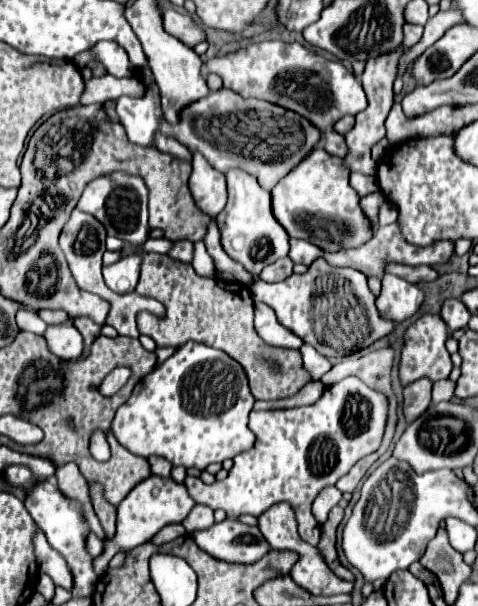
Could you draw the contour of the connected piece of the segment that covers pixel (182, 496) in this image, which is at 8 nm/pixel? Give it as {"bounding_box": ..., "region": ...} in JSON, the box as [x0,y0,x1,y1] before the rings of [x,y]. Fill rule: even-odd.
{"bounding_box":[96,475,196,575],"region":[[[150,475],[148,479],[140,481],[140,485],[136,485],[132,489],[132,493],[128,493],[128,497],[124,497],[124,501],[118,505],[118,521],[116,521],[116,535],[114,541],[106,541],[106,549],[104,555],[96,559],[96,573],[102,575],[108,569],[108,561],[124,549],[134,549],[146,541],[150,541],[164,525],[170,523],[182,523],[186,519],[186,515],[192,511],[196,503],[192,501],[188,489],[184,489],[184,485],[176,483],[174,479],[164,479],[164,477],[156,477]]]}

